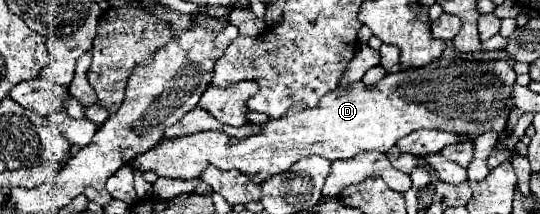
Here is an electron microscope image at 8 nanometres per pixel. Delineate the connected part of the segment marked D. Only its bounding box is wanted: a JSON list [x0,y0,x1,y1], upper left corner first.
[131,61,515,183]

